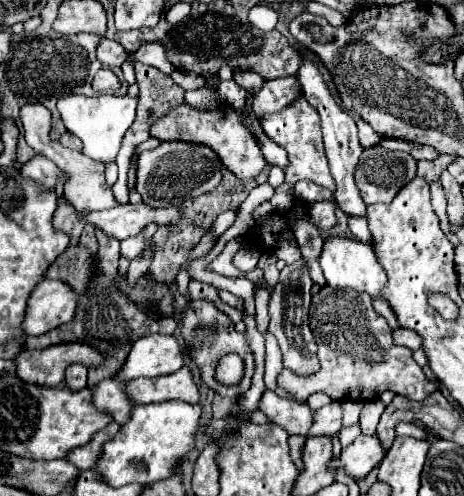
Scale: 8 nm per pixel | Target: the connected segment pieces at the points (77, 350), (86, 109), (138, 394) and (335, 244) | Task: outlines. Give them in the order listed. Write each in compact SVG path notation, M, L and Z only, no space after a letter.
M55 344L43 350L23 350L15 360L17 376L39 386L59 386L65 378L65 368L73 362L85 364L87 368L103 362L103 356L89 344Z
M71 94L71 96L59 98L57 102L57 110L61 114L63 124L71 126L71 134L79 136L83 142L81 152L91 160L99 160L101 164L115 162L115 156L121 148L121 140L127 128L135 120L135 108L137 108L137 98L113 96L113 94L101 94L101 96Z
M189 368L159 378L137 378L127 382L127 396L133 404L151 404L167 400L183 400L189 404L199 402L199 390L191 378Z
M329 236L323 244L321 268L331 288L353 288L357 292L367 292L373 300L383 290L383 284L387 284L387 274L383 272L383 266L377 262L373 248L367 244L361 244L359 240L351 240L351 238Z

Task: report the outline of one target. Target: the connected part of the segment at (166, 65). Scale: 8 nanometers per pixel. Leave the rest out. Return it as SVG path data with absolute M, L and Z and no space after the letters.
M143 44L137 52L131 54L133 60L137 62L143 62L143 64L149 64L153 68L159 68L161 72L165 74L171 74L175 68L171 66L171 62L167 62L167 56L161 48L161 44Z

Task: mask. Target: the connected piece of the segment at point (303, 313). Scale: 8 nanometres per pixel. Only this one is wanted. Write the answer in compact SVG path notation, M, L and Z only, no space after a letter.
M305 258L287 264L281 270L279 284L271 290L269 298L269 332L277 338L281 354L283 354L283 366L295 372L297 376L307 376L319 370L319 360L317 360L317 342L315 336L309 328L309 304L311 304L311 278L309 278L309 268Z

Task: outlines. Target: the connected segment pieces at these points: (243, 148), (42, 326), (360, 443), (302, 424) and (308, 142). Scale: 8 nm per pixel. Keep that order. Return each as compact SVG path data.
M183 102L183 104L175 106L173 110L169 110L165 116L161 116L151 126L149 134L151 134L151 138L155 138L159 142L183 140L183 142L203 144L203 146L211 148L213 152L217 152L223 168L233 172L239 180L257 178L261 174L261 170L265 168L265 158L261 154L261 148L259 148L255 136L249 132L249 128L243 126L241 114L227 102L221 102L213 110L197 110L197 108L189 106L187 102Z
M43 280L35 286L27 300L23 316L23 332L41 336L75 316L77 294L61 280Z
M361 434L357 440L345 446L339 456L333 456L329 468L333 472L339 472L343 468L349 478L361 480L383 460L383 456L385 452L381 448L379 438Z
M273 390L263 392L263 396L259 400L259 410L273 424L279 424L289 434L307 436L311 422L313 422L313 410L307 404L297 404L297 402L279 398Z
M305 98L295 100L295 104L279 110L279 112L271 112L271 114L263 116L261 118L261 128L275 144L279 144L281 148L287 150L291 164L285 168L285 180L289 184L295 184L299 180L311 180L319 186L335 190L335 182L331 178L327 158L325 158L323 136L321 136L321 126L319 126L319 114L311 108L311 104Z

